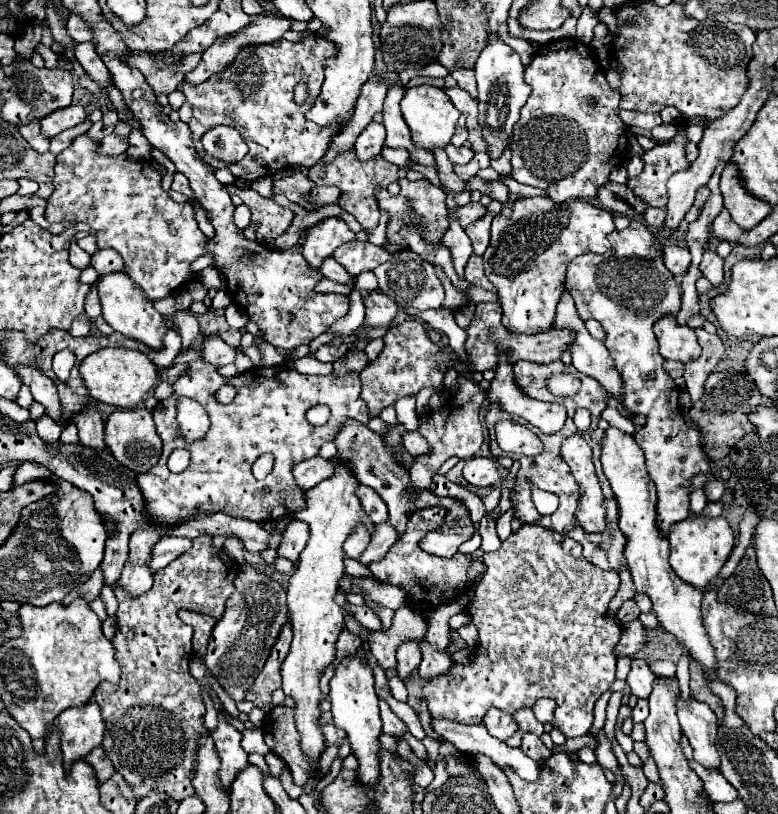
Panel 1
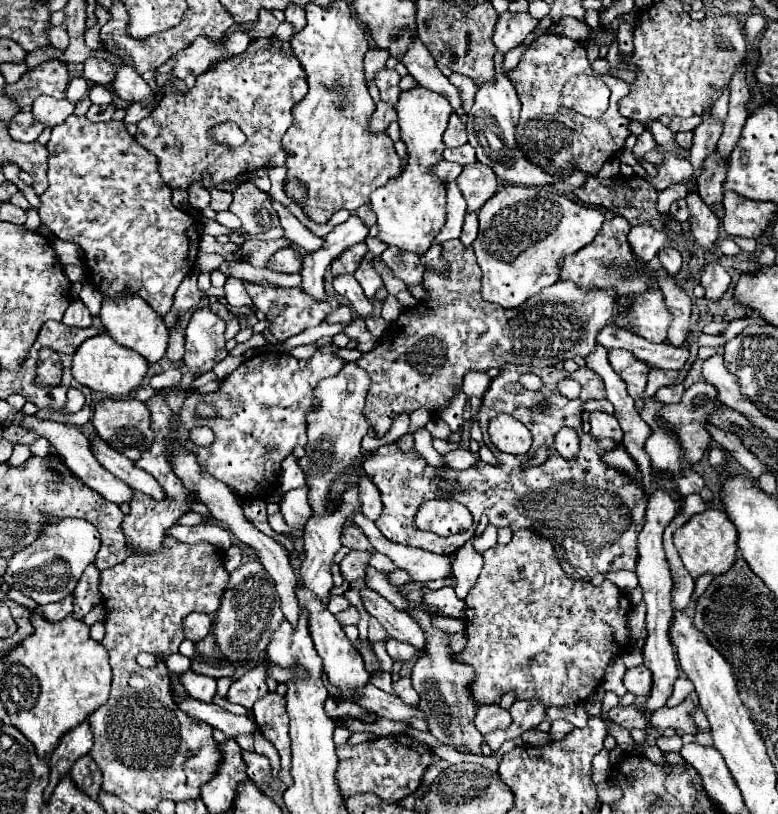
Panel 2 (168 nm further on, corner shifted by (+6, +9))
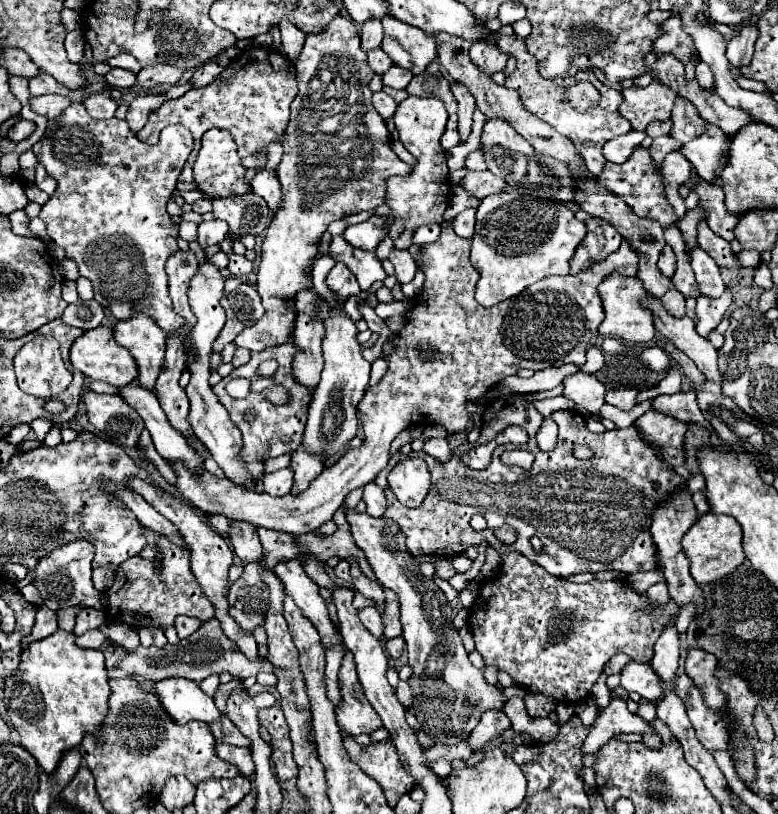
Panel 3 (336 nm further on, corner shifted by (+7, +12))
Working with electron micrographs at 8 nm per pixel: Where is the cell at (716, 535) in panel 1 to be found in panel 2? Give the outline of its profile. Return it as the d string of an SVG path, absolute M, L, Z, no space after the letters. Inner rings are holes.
M705 509L703 513L693 515L673 537L679 557L685 569L691 573L693 579L709 573L709 575L723 575L737 559L737 529L729 521L729 517L719 509Z

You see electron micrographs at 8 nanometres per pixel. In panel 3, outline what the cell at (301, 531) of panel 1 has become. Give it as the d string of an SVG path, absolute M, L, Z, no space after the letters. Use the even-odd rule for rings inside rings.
M298 448L292 454L290 466L294 470L292 494L304 492L320 476L320 472L324 470L324 464L320 464L320 460L316 460L314 456L308 456L308 452L304 452L304 448Z

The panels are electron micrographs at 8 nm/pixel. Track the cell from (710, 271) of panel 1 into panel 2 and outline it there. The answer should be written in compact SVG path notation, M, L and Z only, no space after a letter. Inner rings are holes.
M707 263L701 269L701 285L705 287L707 301L719 301L731 283L729 273L719 263Z

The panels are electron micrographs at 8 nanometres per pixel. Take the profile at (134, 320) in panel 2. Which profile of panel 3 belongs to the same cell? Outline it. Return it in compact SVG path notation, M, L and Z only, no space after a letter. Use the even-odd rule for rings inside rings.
M134 312L128 320L118 320L114 338L128 348L138 364L138 382L152 390L160 364L164 364L166 332L144 312Z

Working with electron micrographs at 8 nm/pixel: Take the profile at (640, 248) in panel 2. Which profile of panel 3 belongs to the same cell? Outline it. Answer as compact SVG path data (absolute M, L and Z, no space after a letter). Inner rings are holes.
M442 228L442 234L436 242L424 246L424 256L418 258L418 262L424 266L426 282L424 288L412 306L412 318L408 318L402 332L398 332L392 340L392 352L388 354L388 370L380 378L376 386L370 386L360 402L360 422L364 430L364 442L360 448L348 450L334 466L324 468L324 472L310 484L310 488L302 494L286 494L280 498L268 496L266 492L250 492L226 478L216 478L214 474L206 472L202 468L202 478L194 478L188 468L184 468L180 462L170 462L174 472L178 474L178 490L186 500L190 500L196 508L200 508L206 514L222 514L232 520L244 520L250 524L258 524L272 530L282 530L288 534L306 534L316 528L320 528L324 522L332 520L334 512L340 508L342 500L356 488L366 486L372 482L378 472L388 464L390 458L390 442L408 426L430 426L430 424L442 424L448 432L460 432L468 426L470 414L464 408L466 400L476 402L488 388L498 384L502 378L516 374L520 368L530 370L544 370L550 366L562 366L562 364L576 364L582 366L586 362L586 350L596 344L598 332L596 328L604 320L604 308L598 294L598 286L602 280L606 280L610 274L620 276L636 276L640 254L630 246L628 240L622 240L622 246L608 256L608 260L600 264L592 264L592 268L578 272L576 276L548 276L542 282L532 284L528 290L520 292L518 296L504 300L492 308L484 308L474 298L474 288L478 282L478 272L470 264L470 240L460 238L454 234L452 228Z

